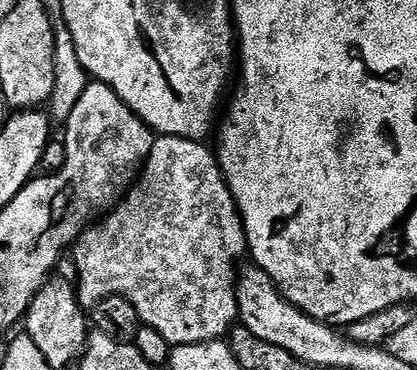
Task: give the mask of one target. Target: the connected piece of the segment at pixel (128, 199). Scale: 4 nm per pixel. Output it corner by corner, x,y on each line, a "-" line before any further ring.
170,135
154,138
153,148
145,159
145,165
139,172
139,178
125,192
121,202
112,211
108,212
100,221
86,227
71,251
78,265
75,290
82,307
92,309
101,299
109,298
112,295
122,295
138,311
140,322
144,326
155,329
155,332
159,333
163,340
173,347
224,340
238,322
235,289
237,288
237,276
239,274
237,262
243,257
246,258
247,255
245,226
241,220
241,214
237,211
237,202
233,199
231,189
225,180
225,174
221,171
220,165
217,164
216,154
210,148
208,151
204,147
205,145
204,142
196,139
184,139

